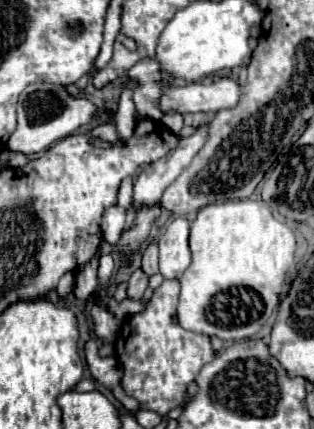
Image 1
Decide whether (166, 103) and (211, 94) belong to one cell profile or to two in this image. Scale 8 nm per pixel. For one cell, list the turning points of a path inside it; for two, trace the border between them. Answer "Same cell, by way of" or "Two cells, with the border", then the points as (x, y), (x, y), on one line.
Same cell, by way of (203, 88)

